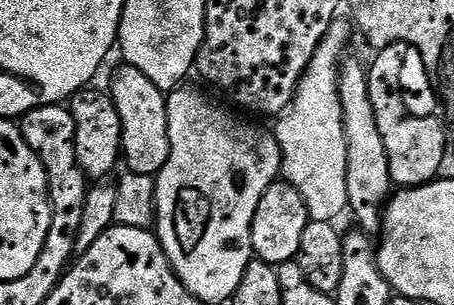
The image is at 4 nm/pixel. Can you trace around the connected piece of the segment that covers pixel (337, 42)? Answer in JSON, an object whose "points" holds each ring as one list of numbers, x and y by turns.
{"points":[[335,20,330,25,330,31,324,36,320,48,316,48,300,80,292,104,286,109,286,113,277,119,276,137,282,153,281,177,294,186,296,192,300,192,306,210,310,213,311,222,334,222,342,213,345,215,348,210,348,144,344,136,344,116,338,91,338,72,340,59,343,57,342,49,350,42,350,30,352,34,351,23,346,22]]}

